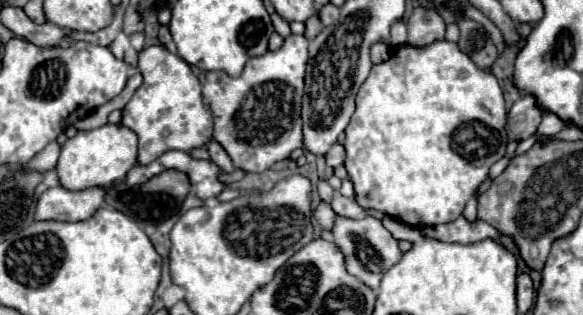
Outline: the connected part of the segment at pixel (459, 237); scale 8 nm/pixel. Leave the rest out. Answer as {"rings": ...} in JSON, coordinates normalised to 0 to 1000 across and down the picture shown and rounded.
{"rings":[[[794,683],[784,689],[774,708],[760,708],[760,714],[743,714],[743,721],[729,721],[726,740],[739,759],[750,765],[763,765],[763,771],[818,771],[825,759],[852,759],[852,727],[842,721],[839,708],[815,695],[815,702],[801,702]]]}

